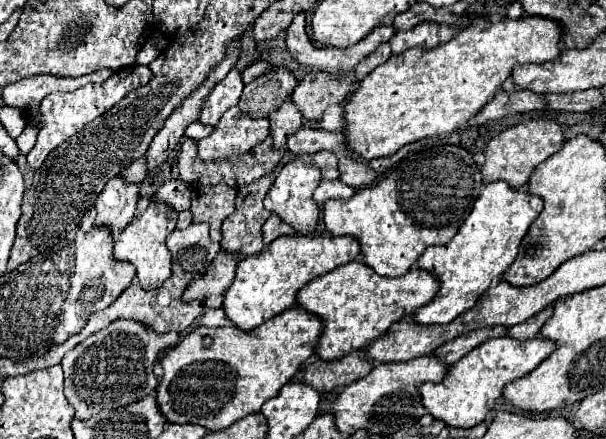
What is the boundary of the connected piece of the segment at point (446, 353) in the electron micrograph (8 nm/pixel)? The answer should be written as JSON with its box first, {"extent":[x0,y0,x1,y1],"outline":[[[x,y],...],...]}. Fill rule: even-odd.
{"extent":[435,325,509,365],"outline":[[[499,325],[499,327],[485,327],[485,329],[477,329],[477,331],[471,331],[471,333],[465,333],[445,345],[441,345],[435,355],[439,355],[447,365],[453,365],[457,361],[461,361],[469,351],[473,351],[477,345],[485,343],[487,339],[493,339],[493,337],[505,337],[509,333],[509,327],[505,325]]]}

